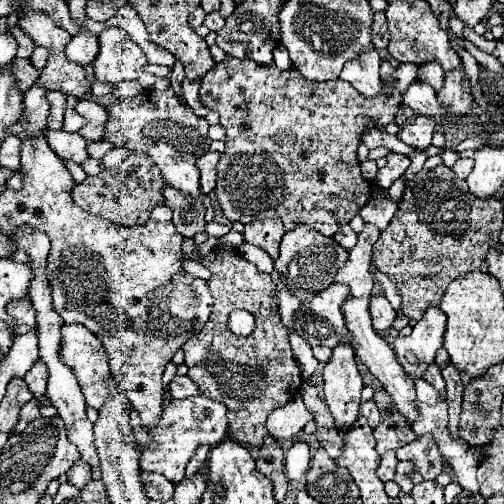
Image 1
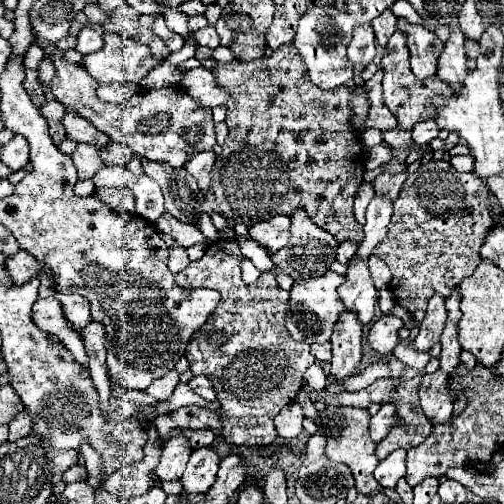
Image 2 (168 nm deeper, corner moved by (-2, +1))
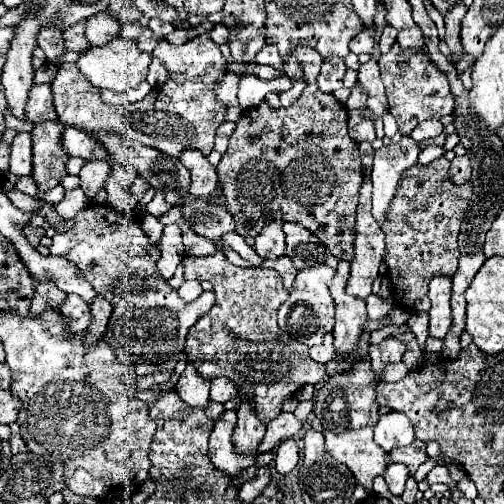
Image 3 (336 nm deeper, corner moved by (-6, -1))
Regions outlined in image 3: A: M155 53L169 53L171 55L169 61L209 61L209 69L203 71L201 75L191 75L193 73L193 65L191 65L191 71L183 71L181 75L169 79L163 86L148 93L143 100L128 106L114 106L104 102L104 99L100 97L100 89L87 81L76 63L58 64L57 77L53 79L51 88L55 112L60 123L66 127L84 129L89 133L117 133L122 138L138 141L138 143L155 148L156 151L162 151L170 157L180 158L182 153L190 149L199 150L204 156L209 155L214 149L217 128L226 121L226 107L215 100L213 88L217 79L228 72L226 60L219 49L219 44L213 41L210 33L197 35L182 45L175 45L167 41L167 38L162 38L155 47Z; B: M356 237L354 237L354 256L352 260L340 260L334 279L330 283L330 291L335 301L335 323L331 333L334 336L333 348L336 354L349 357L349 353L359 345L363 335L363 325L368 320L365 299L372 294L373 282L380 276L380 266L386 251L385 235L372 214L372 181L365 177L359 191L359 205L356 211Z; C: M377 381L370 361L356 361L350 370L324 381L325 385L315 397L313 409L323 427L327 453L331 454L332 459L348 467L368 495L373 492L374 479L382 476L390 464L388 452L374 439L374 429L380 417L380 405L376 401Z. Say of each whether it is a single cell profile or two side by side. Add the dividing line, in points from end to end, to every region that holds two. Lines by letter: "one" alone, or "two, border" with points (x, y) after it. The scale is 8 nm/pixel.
A: one
B: two, border (351, 262), (344, 289), (350, 295), (363, 300)
C: one

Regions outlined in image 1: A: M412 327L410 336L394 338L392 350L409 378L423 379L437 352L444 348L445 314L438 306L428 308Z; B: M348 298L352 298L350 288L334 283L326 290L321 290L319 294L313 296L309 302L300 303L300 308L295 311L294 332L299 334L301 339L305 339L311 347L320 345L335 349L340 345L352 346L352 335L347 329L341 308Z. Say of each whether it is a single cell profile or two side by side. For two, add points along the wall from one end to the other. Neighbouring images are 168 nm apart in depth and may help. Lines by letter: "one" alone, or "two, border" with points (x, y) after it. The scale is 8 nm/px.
A: one
B: one

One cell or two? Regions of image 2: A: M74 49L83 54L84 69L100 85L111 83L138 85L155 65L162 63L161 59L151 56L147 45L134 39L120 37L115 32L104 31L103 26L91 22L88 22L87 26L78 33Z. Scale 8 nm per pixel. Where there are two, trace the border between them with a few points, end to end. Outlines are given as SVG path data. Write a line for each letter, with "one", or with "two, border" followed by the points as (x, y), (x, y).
A: two, border (104, 31), (102, 33), (102, 45), (97, 50), (83, 55)

